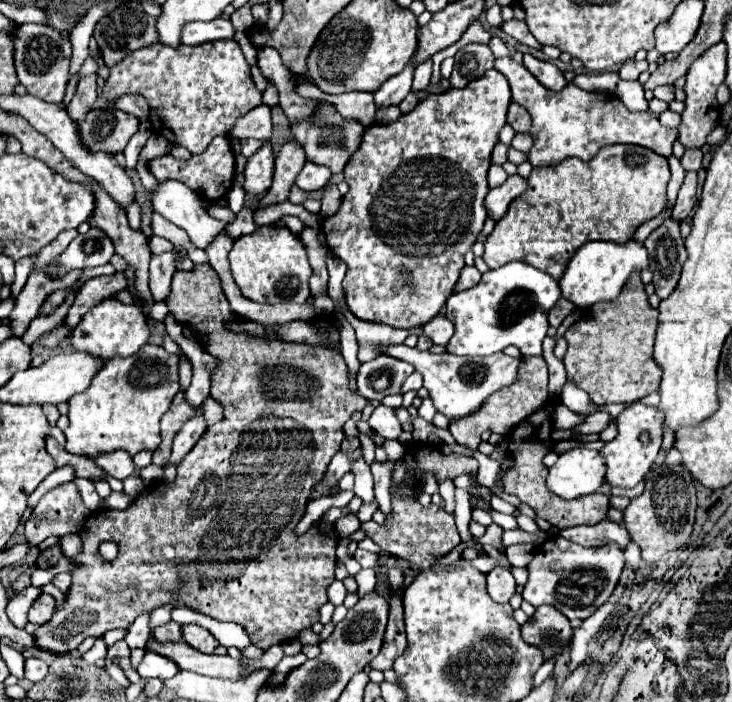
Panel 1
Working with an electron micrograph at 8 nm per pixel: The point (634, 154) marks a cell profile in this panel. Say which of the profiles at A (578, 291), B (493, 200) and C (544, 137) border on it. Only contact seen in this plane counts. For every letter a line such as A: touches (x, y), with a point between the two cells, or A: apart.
A: touches (587, 243)
B: touches (515, 199)
C: touches (600, 150)

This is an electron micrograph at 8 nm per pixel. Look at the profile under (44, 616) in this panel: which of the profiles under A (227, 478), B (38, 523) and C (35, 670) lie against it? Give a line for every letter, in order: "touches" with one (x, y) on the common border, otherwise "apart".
A: touches (49, 619)
B: apart
C: apart

